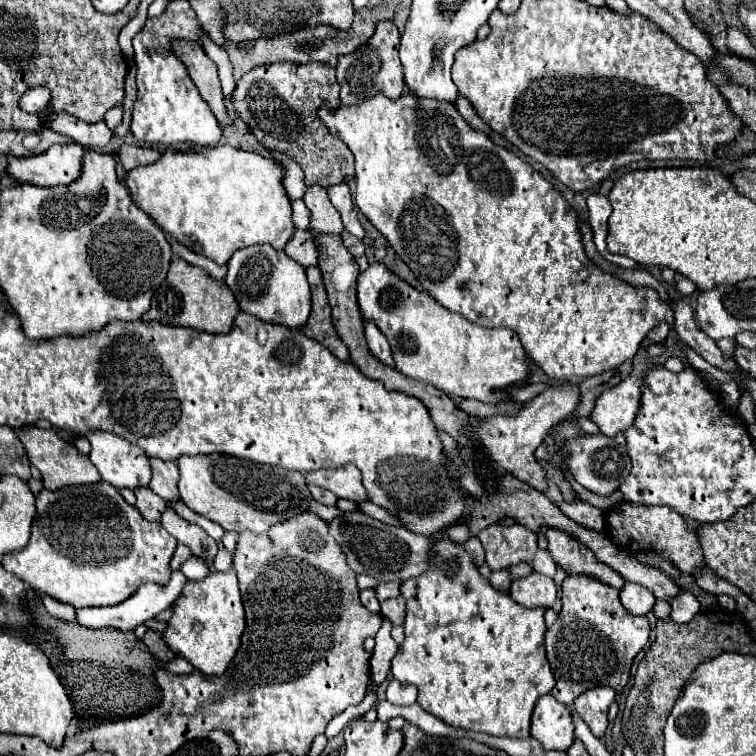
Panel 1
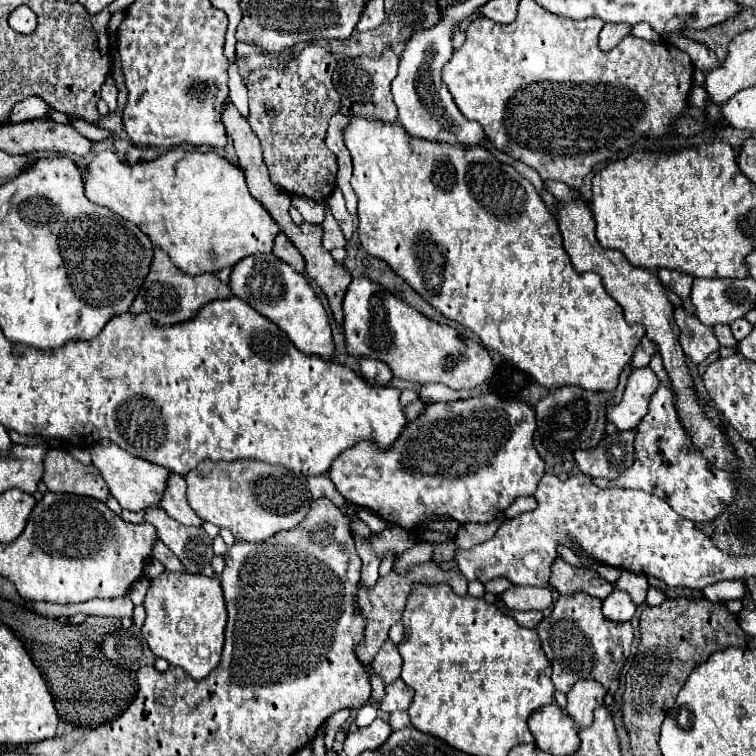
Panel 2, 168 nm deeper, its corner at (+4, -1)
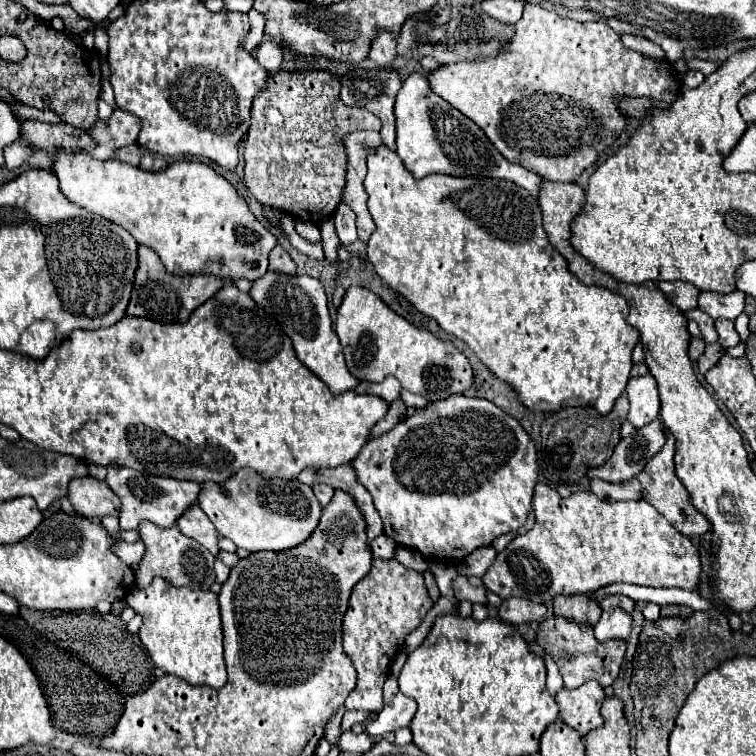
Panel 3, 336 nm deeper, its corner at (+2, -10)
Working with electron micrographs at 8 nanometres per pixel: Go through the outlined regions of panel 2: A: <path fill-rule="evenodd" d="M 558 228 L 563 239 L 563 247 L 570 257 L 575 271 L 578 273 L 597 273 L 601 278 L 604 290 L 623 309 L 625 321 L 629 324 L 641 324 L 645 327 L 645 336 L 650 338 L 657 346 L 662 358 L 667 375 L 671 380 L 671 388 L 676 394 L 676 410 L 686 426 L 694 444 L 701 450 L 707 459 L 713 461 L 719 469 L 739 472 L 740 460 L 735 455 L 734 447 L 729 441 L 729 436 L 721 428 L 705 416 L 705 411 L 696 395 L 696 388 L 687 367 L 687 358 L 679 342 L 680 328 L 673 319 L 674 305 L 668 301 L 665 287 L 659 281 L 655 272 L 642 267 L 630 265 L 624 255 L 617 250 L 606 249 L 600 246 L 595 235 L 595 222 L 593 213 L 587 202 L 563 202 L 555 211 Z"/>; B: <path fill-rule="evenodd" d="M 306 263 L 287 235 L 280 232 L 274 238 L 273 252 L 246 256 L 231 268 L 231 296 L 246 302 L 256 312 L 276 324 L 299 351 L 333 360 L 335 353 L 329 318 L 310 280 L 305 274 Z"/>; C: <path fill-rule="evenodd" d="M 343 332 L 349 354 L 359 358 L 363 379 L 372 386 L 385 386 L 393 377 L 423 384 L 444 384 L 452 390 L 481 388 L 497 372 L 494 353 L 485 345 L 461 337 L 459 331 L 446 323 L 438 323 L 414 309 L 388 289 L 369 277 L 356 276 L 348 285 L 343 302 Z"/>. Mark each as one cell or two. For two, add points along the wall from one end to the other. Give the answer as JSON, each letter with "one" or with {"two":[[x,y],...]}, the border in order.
{"A":"one","B":{"two":[[273,252],[279,259],[304,273]]},"C":{"two":[[359,358],[378,358],[389,368],[393,376]]}}

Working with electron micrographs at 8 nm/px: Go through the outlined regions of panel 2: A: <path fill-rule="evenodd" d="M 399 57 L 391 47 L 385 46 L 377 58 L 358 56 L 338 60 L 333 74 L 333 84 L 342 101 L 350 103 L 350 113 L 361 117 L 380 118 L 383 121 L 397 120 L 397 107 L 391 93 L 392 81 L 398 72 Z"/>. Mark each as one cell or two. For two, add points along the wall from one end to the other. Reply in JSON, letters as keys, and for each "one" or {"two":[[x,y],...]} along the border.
{"A":"one"}

